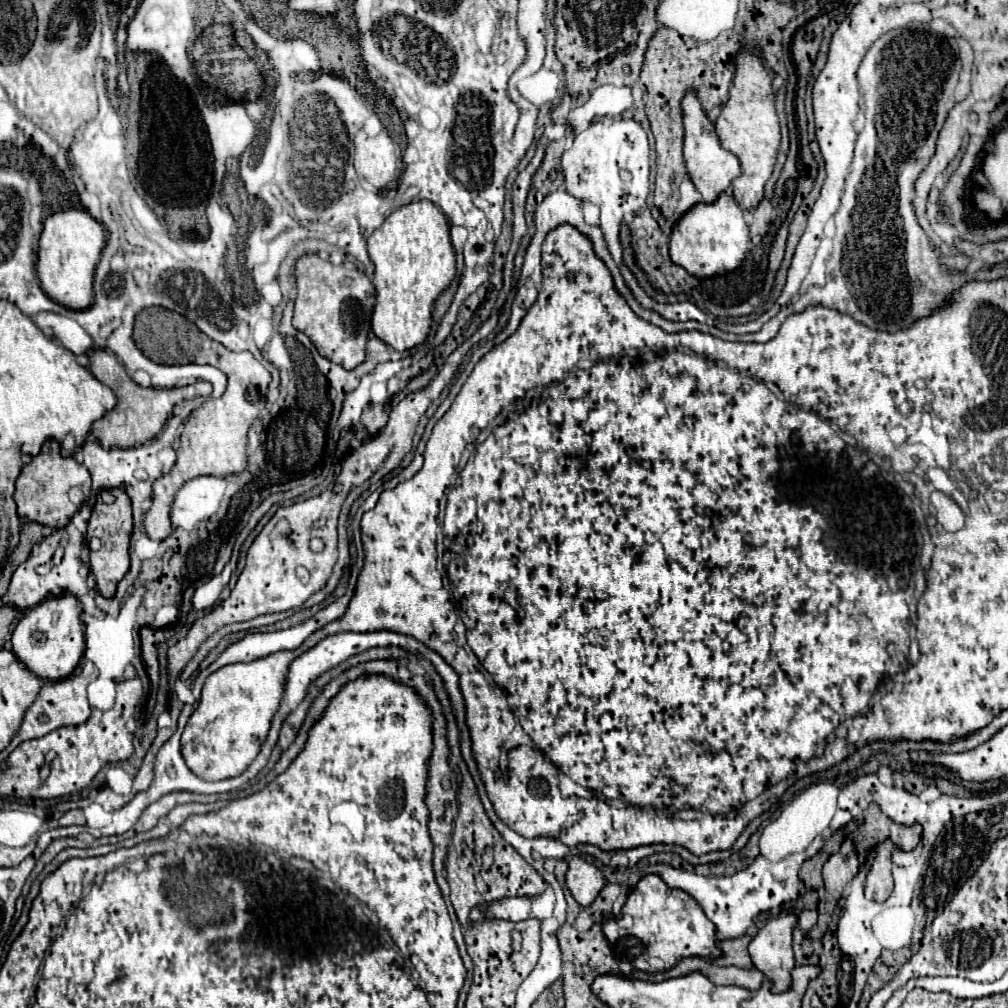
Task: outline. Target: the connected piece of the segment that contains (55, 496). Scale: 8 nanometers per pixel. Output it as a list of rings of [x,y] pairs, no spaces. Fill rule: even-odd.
[[[56,440],[44,442],[40,454],[34,456],[32,462],[22,468],[16,480],[14,502],[18,506],[18,516],[44,526],[64,528],[80,508],[78,504],[70,502],[70,496],[68,496],[68,492],[74,486],[78,486],[84,492],[84,496],[90,496],[90,474],[86,466],[78,464],[74,458],[64,458],[60,454],[60,444]]]

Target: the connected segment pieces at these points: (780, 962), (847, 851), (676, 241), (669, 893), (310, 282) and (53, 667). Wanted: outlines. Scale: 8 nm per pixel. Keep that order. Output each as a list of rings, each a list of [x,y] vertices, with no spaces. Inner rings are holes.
[[[782,914],[770,920],[750,942],[748,952],[754,966],[774,984],[774,992],[786,992],[792,986],[792,970],[796,966],[792,952],[792,930],[798,922],[796,914]]]
[[[846,838],[842,848],[836,854],[832,854],[828,862],[824,864],[822,874],[824,874],[824,884],[826,884],[826,900],[818,908],[818,924],[810,930],[810,938],[820,940],[826,934],[834,908],[842,896],[842,890],[858,874],[858,868],[860,868],[858,854],[852,842]]]
[[[722,194],[714,204],[694,204],[680,218],[670,236],[672,262],[698,278],[710,278],[736,270],[742,264],[744,256],[747,256],[749,248],[750,234],[744,222],[744,212],[738,202],[728,194]]]
[[[656,874],[640,878],[638,886],[628,894],[622,912],[632,916],[632,926],[622,928],[616,918],[608,918],[604,920],[604,934],[610,942],[612,954],[642,972],[654,974],[670,970],[688,956],[718,958],[722,954],[718,948],[716,926],[706,918],[700,904],[690,894],[666,886]]]
[[[316,254],[302,256],[296,262],[298,298],[294,306],[294,326],[304,332],[316,350],[340,364],[346,370],[354,370],[366,360],[366,342],[370,332],[370,316],[376,302],[376,290],[372,282],[360,270],[348,270],[328,260],[320,260]],[[350,330],[362,330],[362,334],[350,334]]]
[[[74,596],[44,600],[24,612],[24,618],[12,632],[12,652],[38,678],[60,680],[70,676],[84,654],[84,626],[80,624],[80,606]]]

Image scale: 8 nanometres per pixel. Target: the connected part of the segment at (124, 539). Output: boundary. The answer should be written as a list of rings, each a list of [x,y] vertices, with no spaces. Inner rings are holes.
[[[110,490],[116,496],[114,504],[104,504],[102,498],[98,498],[90,522],[88,522],[88,532],[86,538],[100,538],[102,548],[98,552],[90,552],[90,572],[96,580],[96,588],[104,598],[114,598],[118,582],[124,578],[124,574],[130,568],[130,556],[128,556],[128,546],[130,546],[130,536],[132,536],[132,508],[130,508],[130,498],[124,494],[124,490]]]

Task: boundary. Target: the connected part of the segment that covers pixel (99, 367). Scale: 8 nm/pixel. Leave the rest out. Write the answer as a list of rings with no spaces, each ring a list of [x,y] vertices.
[[[94,348],[88,356],[90,356],[92,374],[96,374],[96,378],[100,382],[104,382],[108,388],[112,388],[114,394],[118,396],[118,404],[108,414],[104,414],[104,418],[100,418],[92,424],[92,434],[98,438],[100,446],[104,446],[104,448],[132,448],[132,446],[146,444],[146,442],[154,440],[164,430],[164,426],[172,414],[172,408],[181,401],[198,396],[207,397],[206,402],[218,400],[210,398],[212,386],[206,381],[197,381],[192,385],[170,388],[170,390],[142,388],[126,374],[124,366],[118,362],[118,358],[114,354],[100,350],[100,348]]]

